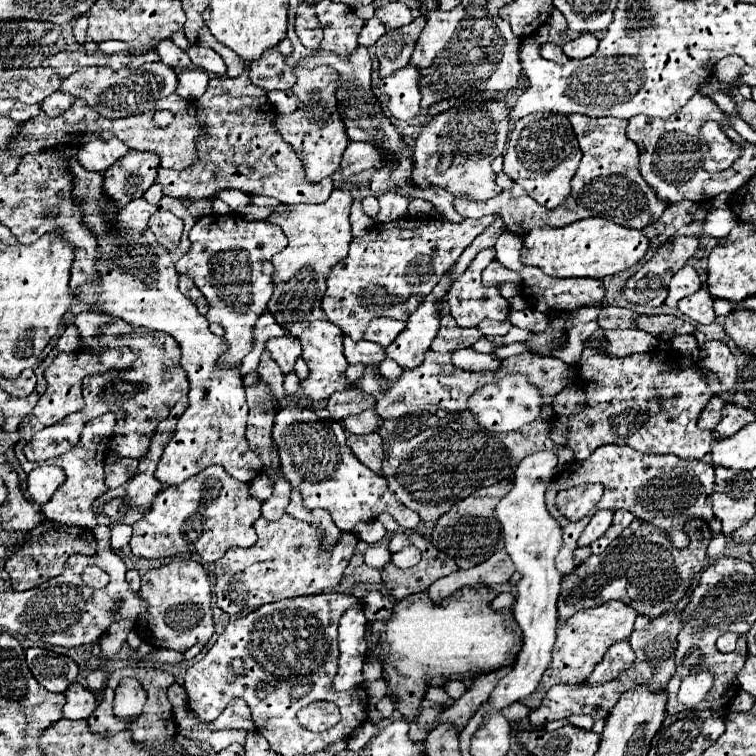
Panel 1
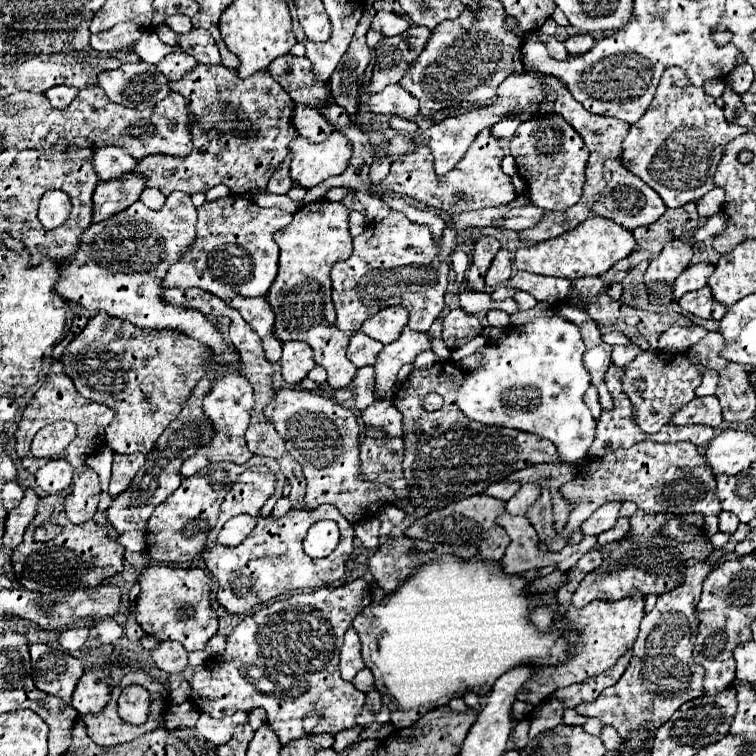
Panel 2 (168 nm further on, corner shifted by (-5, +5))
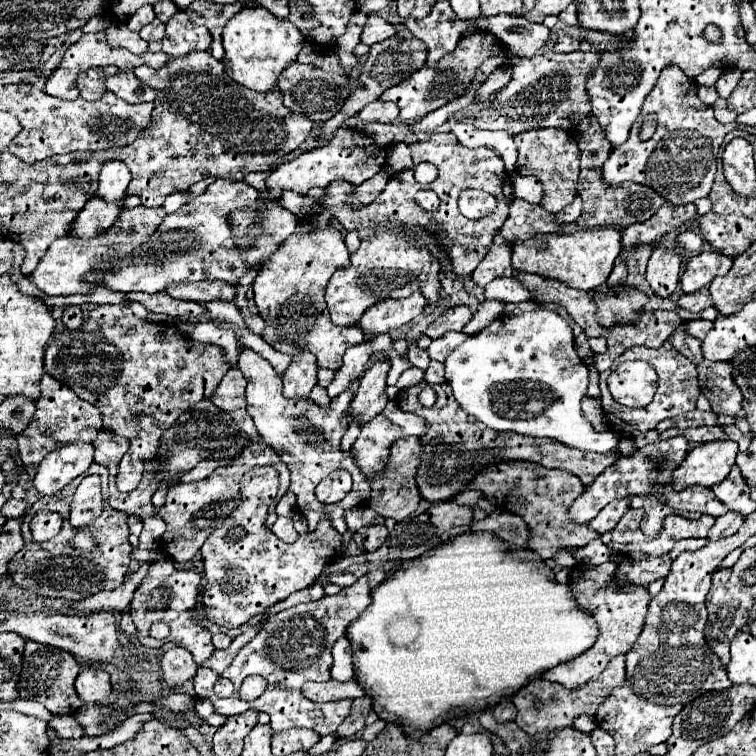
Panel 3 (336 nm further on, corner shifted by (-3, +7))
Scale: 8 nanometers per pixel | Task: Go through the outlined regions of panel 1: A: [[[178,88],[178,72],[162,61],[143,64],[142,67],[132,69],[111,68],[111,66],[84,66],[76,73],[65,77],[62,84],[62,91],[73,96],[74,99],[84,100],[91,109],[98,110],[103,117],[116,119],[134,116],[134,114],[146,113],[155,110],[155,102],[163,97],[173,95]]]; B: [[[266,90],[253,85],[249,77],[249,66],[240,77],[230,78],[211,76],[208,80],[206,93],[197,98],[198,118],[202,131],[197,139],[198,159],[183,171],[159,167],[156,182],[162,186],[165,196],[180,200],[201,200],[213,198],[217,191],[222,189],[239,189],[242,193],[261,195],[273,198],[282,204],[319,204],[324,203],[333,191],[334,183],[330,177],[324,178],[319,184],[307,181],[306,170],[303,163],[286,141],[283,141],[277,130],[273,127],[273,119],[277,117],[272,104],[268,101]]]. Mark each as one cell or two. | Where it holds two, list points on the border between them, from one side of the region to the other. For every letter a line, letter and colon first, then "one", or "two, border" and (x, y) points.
A: one
B: one

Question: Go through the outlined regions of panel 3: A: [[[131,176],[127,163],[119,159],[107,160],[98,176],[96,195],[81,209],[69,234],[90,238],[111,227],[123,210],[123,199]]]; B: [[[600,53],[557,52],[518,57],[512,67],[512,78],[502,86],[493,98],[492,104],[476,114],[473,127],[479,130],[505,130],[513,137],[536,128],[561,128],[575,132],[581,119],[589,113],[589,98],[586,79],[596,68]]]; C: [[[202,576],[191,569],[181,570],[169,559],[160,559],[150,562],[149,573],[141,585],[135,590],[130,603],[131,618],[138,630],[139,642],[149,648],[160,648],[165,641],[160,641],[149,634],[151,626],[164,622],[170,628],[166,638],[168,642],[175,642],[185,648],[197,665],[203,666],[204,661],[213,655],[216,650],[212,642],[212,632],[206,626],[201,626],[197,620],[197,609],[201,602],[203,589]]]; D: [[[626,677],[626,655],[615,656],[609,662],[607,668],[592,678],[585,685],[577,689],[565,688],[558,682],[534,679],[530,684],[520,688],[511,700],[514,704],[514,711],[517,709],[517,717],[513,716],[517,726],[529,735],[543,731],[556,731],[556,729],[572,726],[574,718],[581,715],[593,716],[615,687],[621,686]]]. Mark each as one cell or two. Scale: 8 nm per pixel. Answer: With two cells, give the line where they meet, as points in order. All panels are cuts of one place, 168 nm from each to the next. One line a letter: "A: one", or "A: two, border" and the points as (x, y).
A: two, border (96, 195), (109, 201), (122, 199)
B: one
C: one
D: one

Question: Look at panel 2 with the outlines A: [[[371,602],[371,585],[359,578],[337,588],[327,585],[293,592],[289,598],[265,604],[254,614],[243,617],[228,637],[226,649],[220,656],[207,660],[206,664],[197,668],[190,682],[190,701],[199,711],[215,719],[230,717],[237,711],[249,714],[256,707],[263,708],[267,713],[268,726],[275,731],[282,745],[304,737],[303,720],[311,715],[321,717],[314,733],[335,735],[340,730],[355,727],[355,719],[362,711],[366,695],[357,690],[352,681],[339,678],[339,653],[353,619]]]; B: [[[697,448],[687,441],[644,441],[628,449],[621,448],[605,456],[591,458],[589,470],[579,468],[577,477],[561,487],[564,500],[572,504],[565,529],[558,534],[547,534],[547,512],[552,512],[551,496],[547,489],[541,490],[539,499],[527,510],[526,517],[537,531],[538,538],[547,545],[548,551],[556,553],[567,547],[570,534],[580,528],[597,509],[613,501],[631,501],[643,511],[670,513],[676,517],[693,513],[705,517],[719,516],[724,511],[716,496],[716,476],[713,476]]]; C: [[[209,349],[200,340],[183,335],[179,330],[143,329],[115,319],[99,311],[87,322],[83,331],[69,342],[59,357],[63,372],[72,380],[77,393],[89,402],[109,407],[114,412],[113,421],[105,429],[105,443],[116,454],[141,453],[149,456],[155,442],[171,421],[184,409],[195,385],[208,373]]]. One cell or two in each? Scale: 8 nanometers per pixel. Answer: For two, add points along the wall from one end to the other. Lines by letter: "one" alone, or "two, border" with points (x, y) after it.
A: one
B: one
C: one

